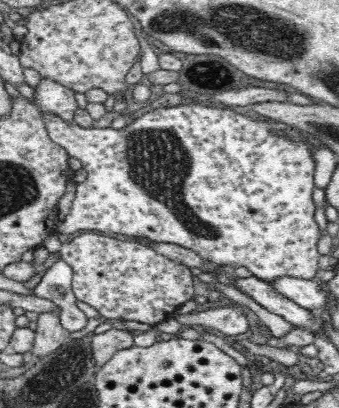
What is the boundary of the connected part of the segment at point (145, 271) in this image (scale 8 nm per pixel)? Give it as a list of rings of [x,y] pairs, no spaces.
[[[83,232],[72,241],[62,243],[59,234],[49,235],[43,245],[50,249],[52,255],[59,254],[73,269],[72,289],[75,296],[92,305],[101,316],[106,319],[120,319],[125,321],[139,321],[154,326],[160,321],[171,317],[177,309],[194,299],[195,275],[192,268],[158,254],[142,241],[121,238],[97,232]]]

